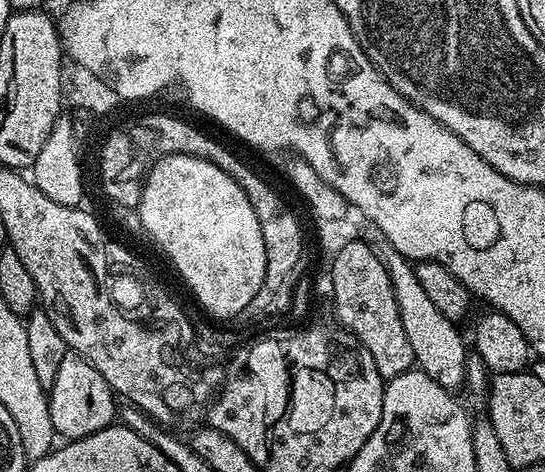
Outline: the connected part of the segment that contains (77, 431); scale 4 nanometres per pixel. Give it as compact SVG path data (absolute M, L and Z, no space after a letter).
M68 354L65 358L65 362L61 362L60 368L57 370L57 378L53 378L53 386L49 389L49 395L47 397L49 402L49 414L53 418L53 426L56 433L60 437L66 438L68 441L80 440L85 438L89 434L94 432L100 432L103 428L112 427L114 418L117 416L117 408L115 412L115 403L117 403L117 397L114 392L111 391L109 382L105 382L105 378L101 378L101 374L97 374L97 370L89 362L85 362L81 357Z

